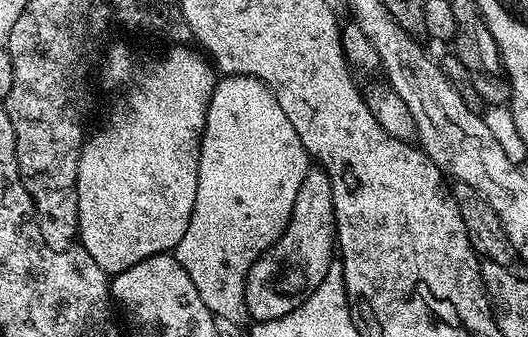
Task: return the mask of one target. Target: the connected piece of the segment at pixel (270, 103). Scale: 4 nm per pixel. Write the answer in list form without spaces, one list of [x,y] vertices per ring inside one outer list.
[[[248,75],[220,78],[209,101],[203,130],[197,201],[193,201],[189,229],[173,252],[185,273],[193,277],[193,285],[197,285],[201,301],[205,301],[216,320],[231,319],[235,311],[244,310],[243,294],[249,269],[286,229],[293,213],[293,201],[297,201],[297,189],[301,189],[301,181],[305,181],[308,170],[309,156],[301,145],[301,137],[297,137],[297,129],[289,125],[289,117],[285,117],[270,89],[260,79]]]

